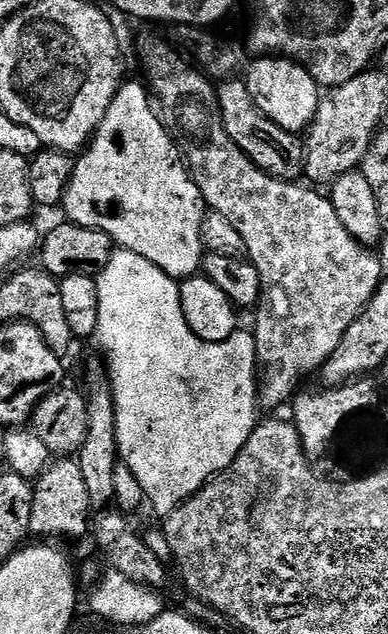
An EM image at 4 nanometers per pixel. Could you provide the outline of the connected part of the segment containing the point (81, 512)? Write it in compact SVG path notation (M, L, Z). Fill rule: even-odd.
M61 457L56 461L50 462L47 470L35 480L33 483L33 500L31 501L31 519L29 521L29 535L35 537L38 535L38 540L41 541L57 541L53 539L81 539L90 534L91 531L91 508L89 505L89 498L87 497L87 481L83 481L83 473L79 469L76 458L73 457Z

